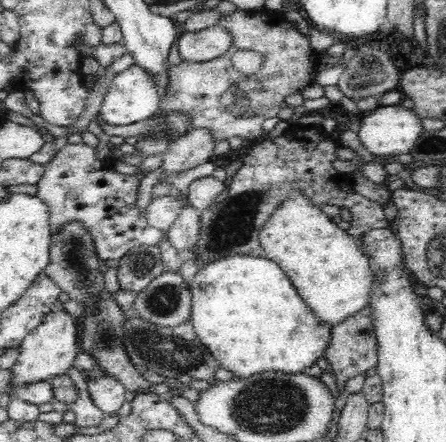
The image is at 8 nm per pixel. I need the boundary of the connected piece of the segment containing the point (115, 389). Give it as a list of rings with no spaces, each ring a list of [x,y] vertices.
[[[107,375],[91,378],[87,382],[87,391],[103,413],[117,413],[130,397],[126,387],[118,379]]]

